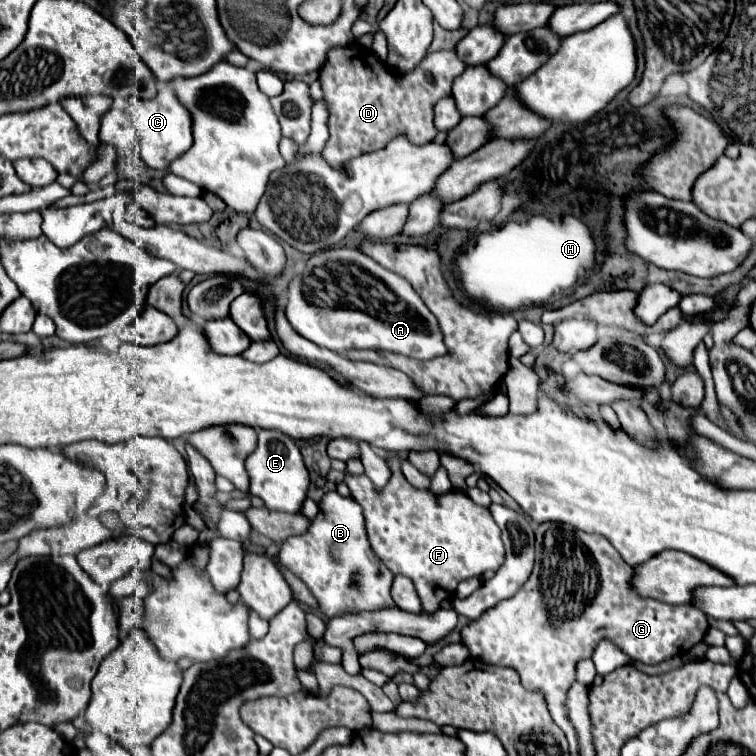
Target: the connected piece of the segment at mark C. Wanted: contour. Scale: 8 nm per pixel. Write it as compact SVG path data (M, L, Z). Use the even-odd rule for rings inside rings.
M157 88L157 94L149 100L143 98L129 98L129 106L125 110L127 118L131 120L133 128L137 130L137 136L141 140L141 159L149 168L167 170L169 164L179 158L183 152L187 152L193 144L191 136L191 112L179 102L173 88Z

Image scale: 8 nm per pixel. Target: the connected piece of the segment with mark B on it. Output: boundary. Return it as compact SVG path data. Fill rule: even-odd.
M327 492L319 502L319 514L307 532L291 536L281 544L279 560L309 586L311 594L319 600L321 614L327 618L339 616L345 610L359 612L393 606L389 596L393 574L371 550L363 510L353 498Z

